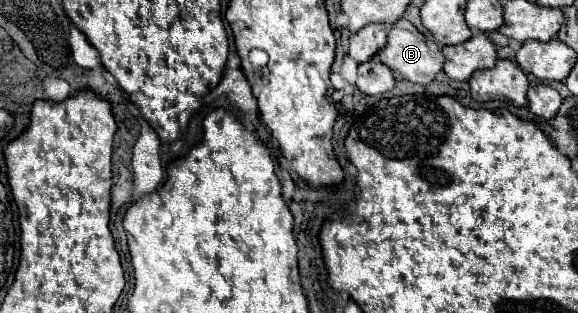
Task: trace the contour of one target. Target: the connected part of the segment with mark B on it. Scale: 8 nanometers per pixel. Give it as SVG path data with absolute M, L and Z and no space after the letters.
M401 18L399 22L393 24L393 28L389 30L387 36L387 46L379 52L379 58L383 64L387 64L393 72L401 74L405 80L415 82L415 84L431 84L435 74L439 70L443 70L443 54L441 48L431 40L427 40L411 22L407 22L405 18Z

